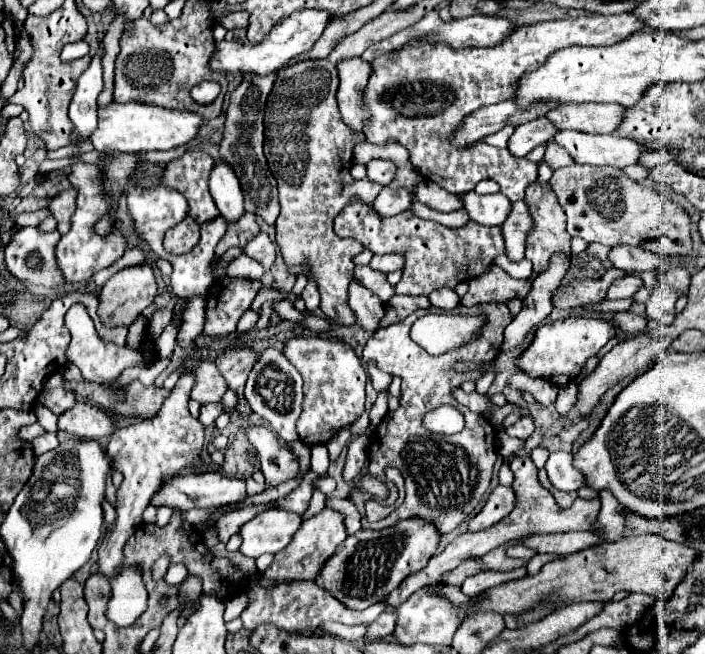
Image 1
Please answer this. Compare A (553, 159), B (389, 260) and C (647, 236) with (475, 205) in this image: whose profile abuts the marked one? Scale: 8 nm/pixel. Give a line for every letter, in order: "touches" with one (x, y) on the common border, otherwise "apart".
A: apart
B: apart
C: apart

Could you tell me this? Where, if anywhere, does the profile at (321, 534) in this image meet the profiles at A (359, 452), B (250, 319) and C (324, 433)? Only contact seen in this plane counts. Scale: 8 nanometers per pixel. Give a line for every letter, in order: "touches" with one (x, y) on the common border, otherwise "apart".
A: apart
B: apart
C: apart

